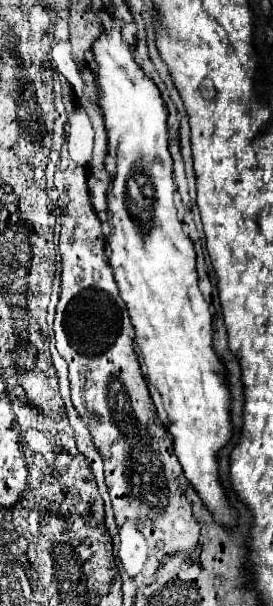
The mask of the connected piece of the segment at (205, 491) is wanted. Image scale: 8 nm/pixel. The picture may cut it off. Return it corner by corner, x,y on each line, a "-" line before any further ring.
110,16
110,26
102,30
102,34
98,36
98,40
92,44
92,54
94,54
94,74
96,74
96,84
98,84
98,106
104,114
104,126
106,126
106,138
108,138
108,152
106,152
106,160
104,160
104,170
108,172
110,180
112,180
112,190
108,188
108,218
110,218
110,226
112,226
112,232
110,236
106,238
108,240
108,246
112,250
110,254
110,260
108,264
112,266
114,270
114,280
118,284
118,290
120,290
120,296
122,300
126,302
126,308
128,308
128,314
130,314
130,322
134,326
134,342
136,346
140,348
142,356
144,356
144,362
146,362
146,374
148,374
148,380
156,386
156,390
160,392
162,396
162,402
164,402
164,408
166,408
166,414
168,414
168,430
170,434
174,436
174,452
186,472
186,478
190,480
190,484
196,488
196,492
200,494
200,498
206,502
206,508
214,514
214,518
218,522
224,522
224,524
230,524
236,516
234,516
234,510
232,506
228,504
228,498
226,498
226,492
222,490
222,484
218,482
218,450
230,440
232,436
232,424
230,424
230,392
228,392
228,384
226,384
226,368
222,364
222,360
216,356
214,348
212,348
212,336
214,336
214,326
212,326
212,314
210,314
210,308
208,308
208,302
204,300
202,292
198,290
198,276
196,276
196,254
194,254
194,244
192,240
188,238
188,234
182,230
182,222
178,220
176,216
176,206
174,206
174,192
176,192
176,184
172,180
172,158
170,158
170,152
168,152
168,130
166,130
166,116
168,116
168,108
160,96
160,90
158,86
152,82
152,78
148,78
142,68
136,64
134,60
134,50
132,46
122,38
122,26
124,22
120,18
114,18

